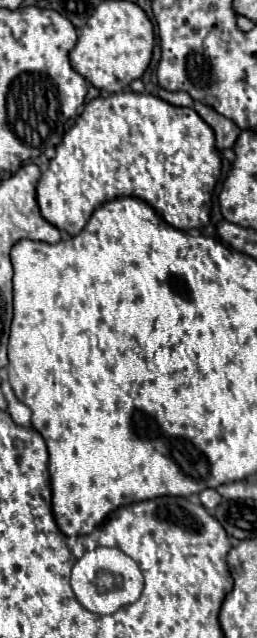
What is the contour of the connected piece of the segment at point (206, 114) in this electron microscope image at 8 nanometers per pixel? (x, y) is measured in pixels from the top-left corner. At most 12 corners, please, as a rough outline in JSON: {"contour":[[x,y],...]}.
{"contour":[[196,102],[194,110],[214,130],[218,150],[234,146],[240,128]]}

